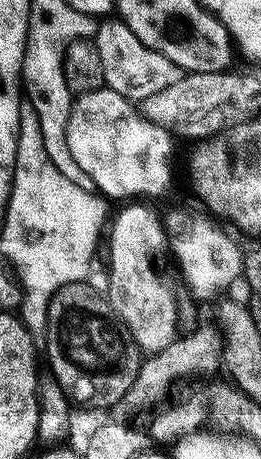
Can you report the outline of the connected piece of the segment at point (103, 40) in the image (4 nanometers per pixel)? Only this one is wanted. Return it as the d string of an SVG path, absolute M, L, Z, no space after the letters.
M106 18L98 25L98 31L92 37L92 43L100 54L100 66L104 66L105 87L131 102L141 102L148 94L156 94L156 90L164 90L164 86L172 86L184 75L162 52L152 50L132 34L132 30L121 19Z

